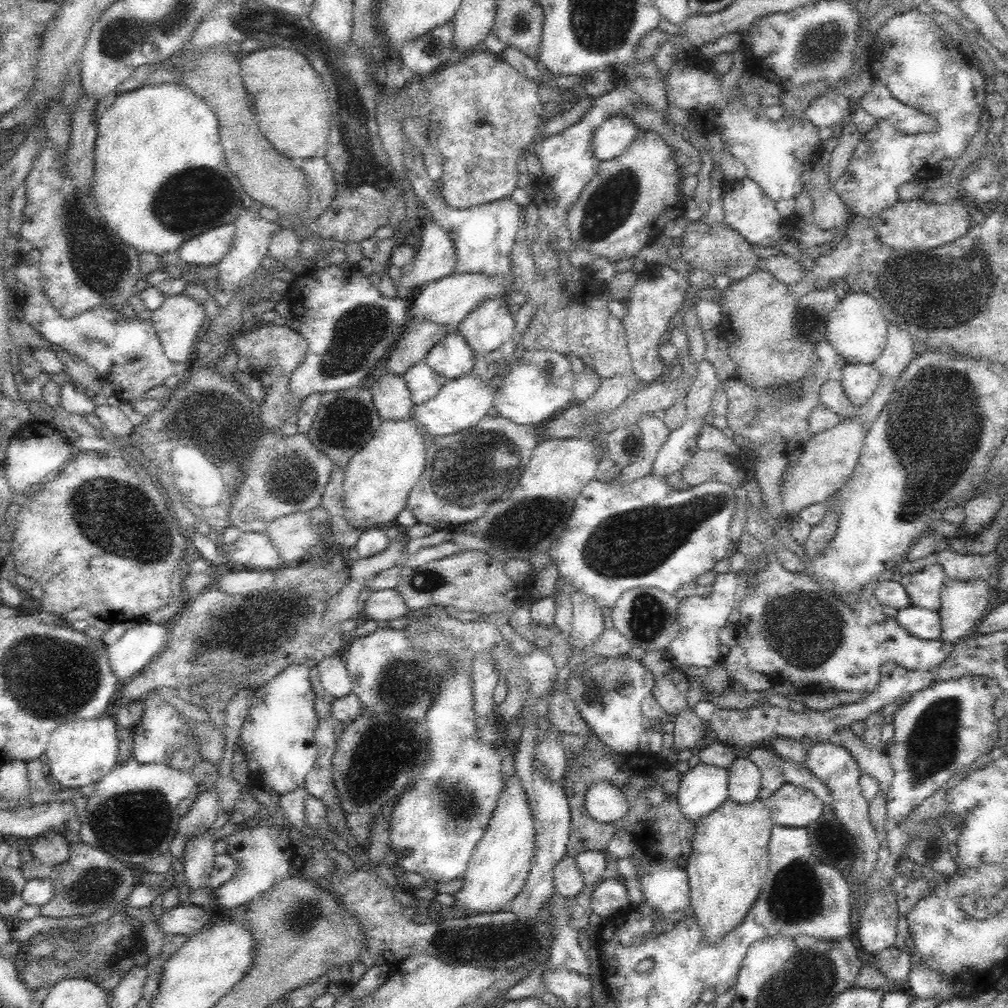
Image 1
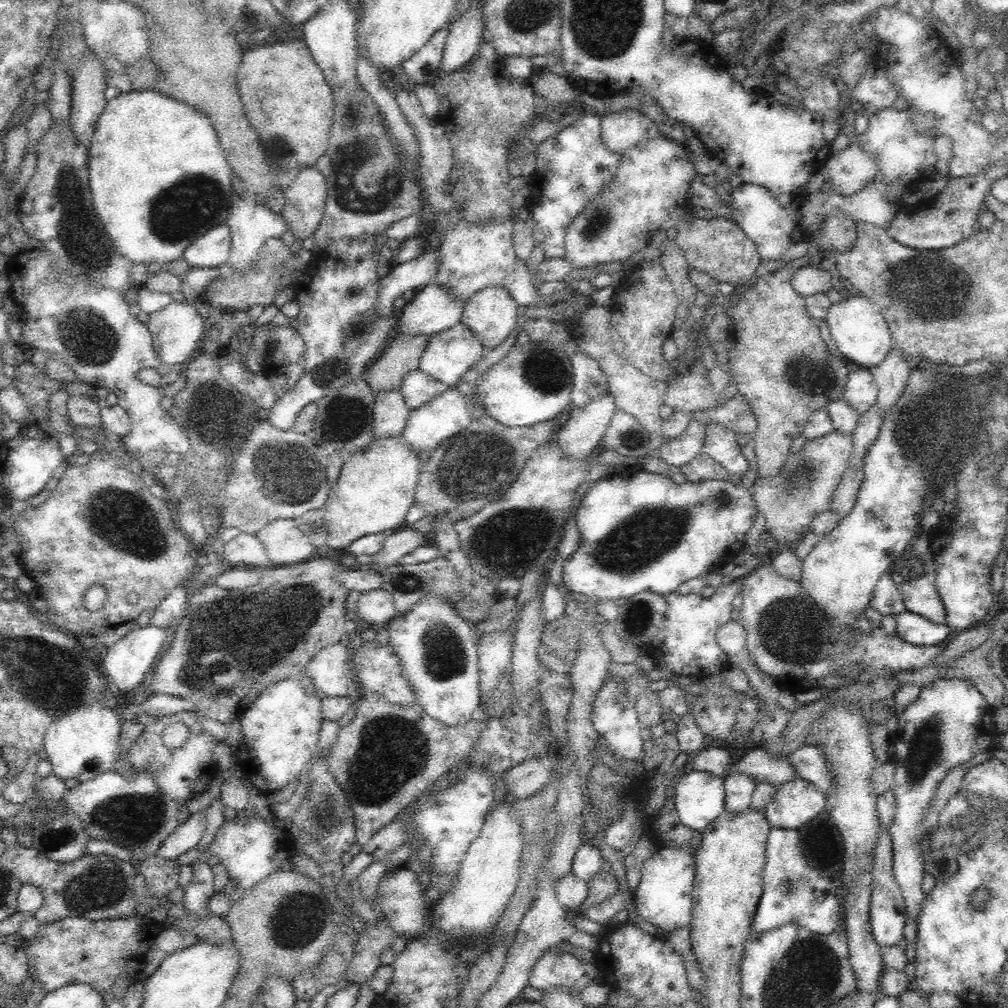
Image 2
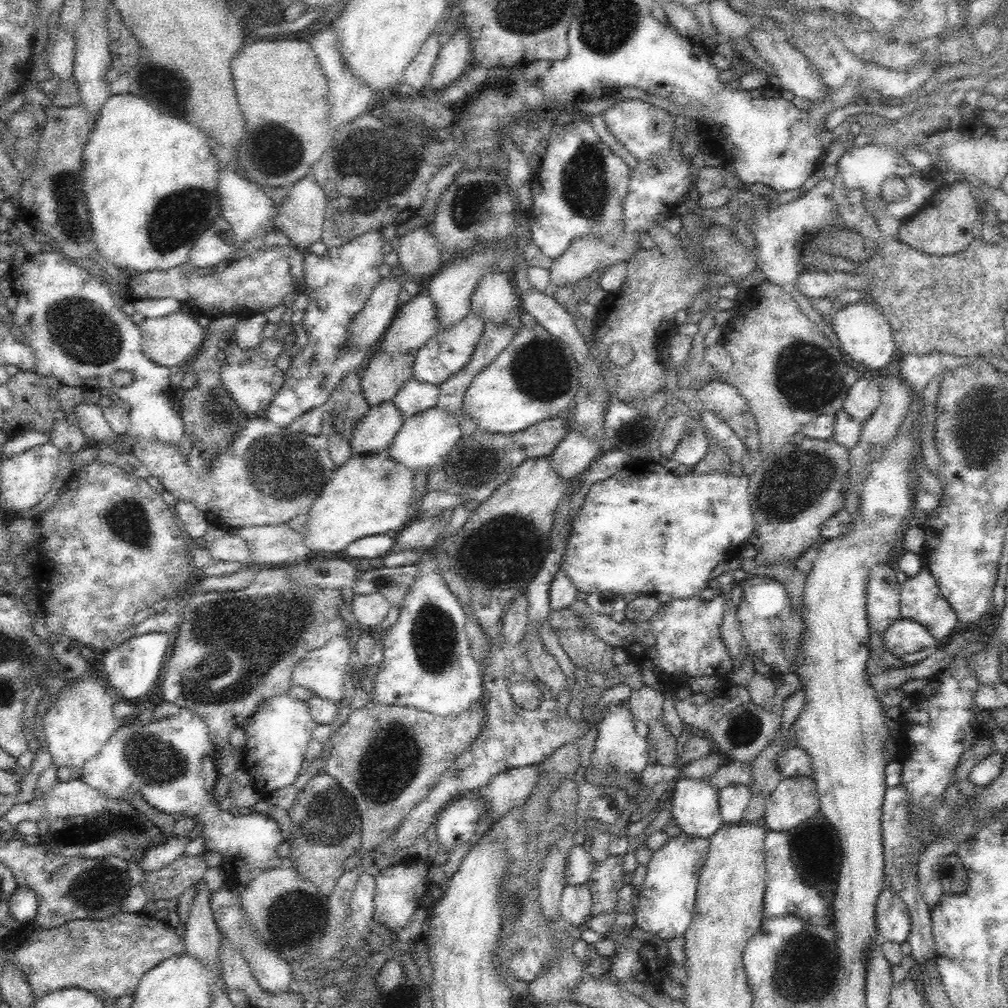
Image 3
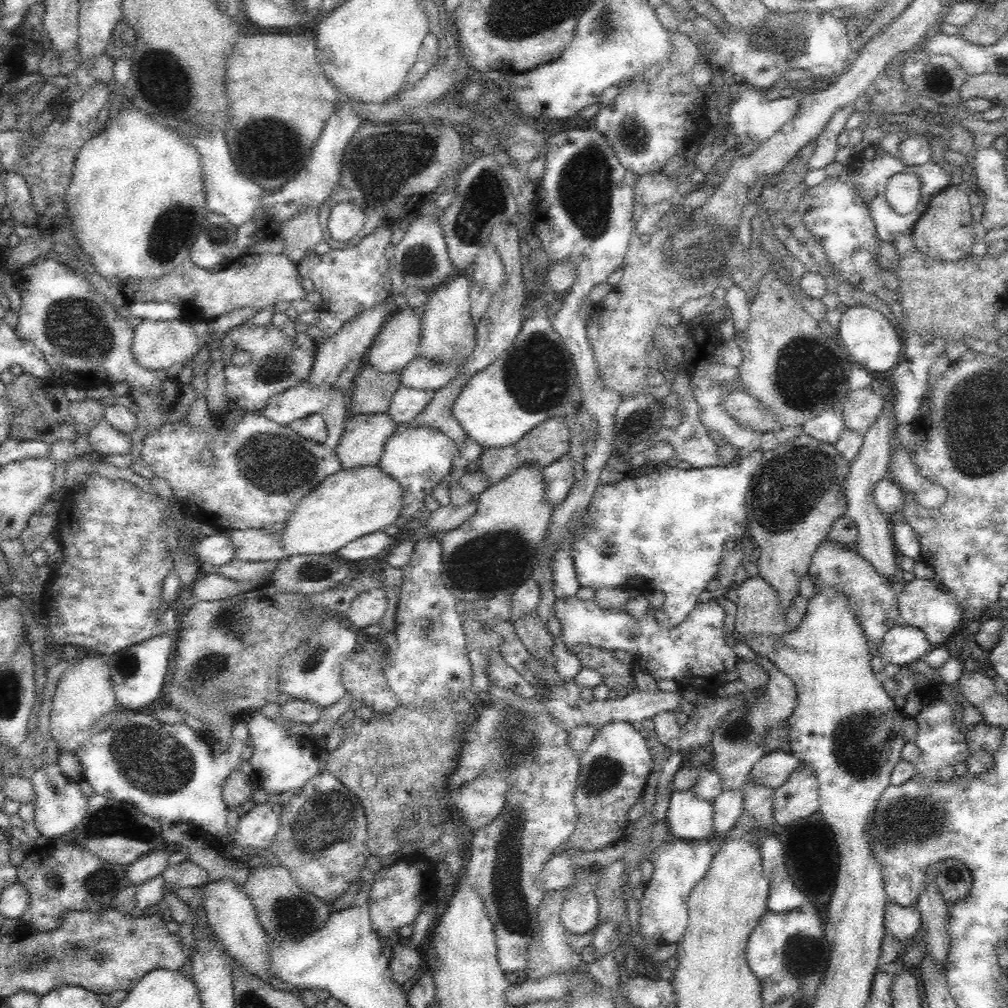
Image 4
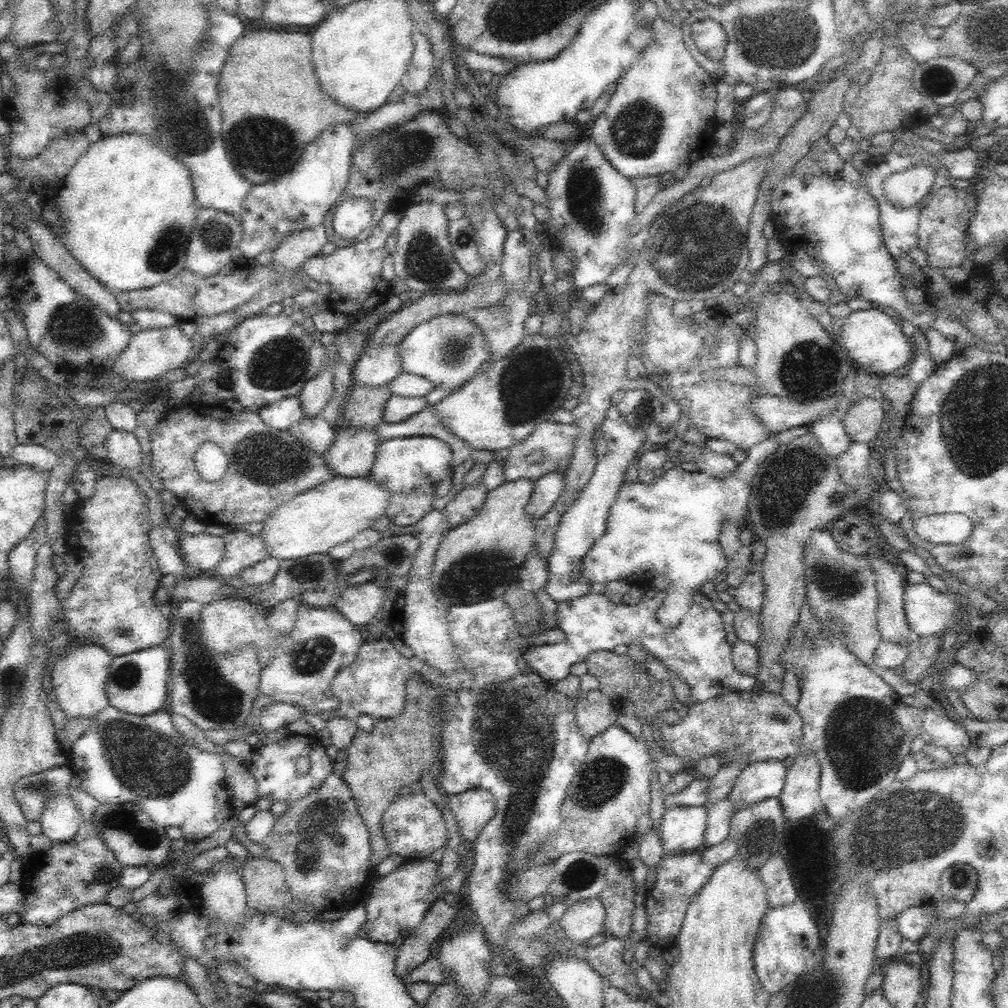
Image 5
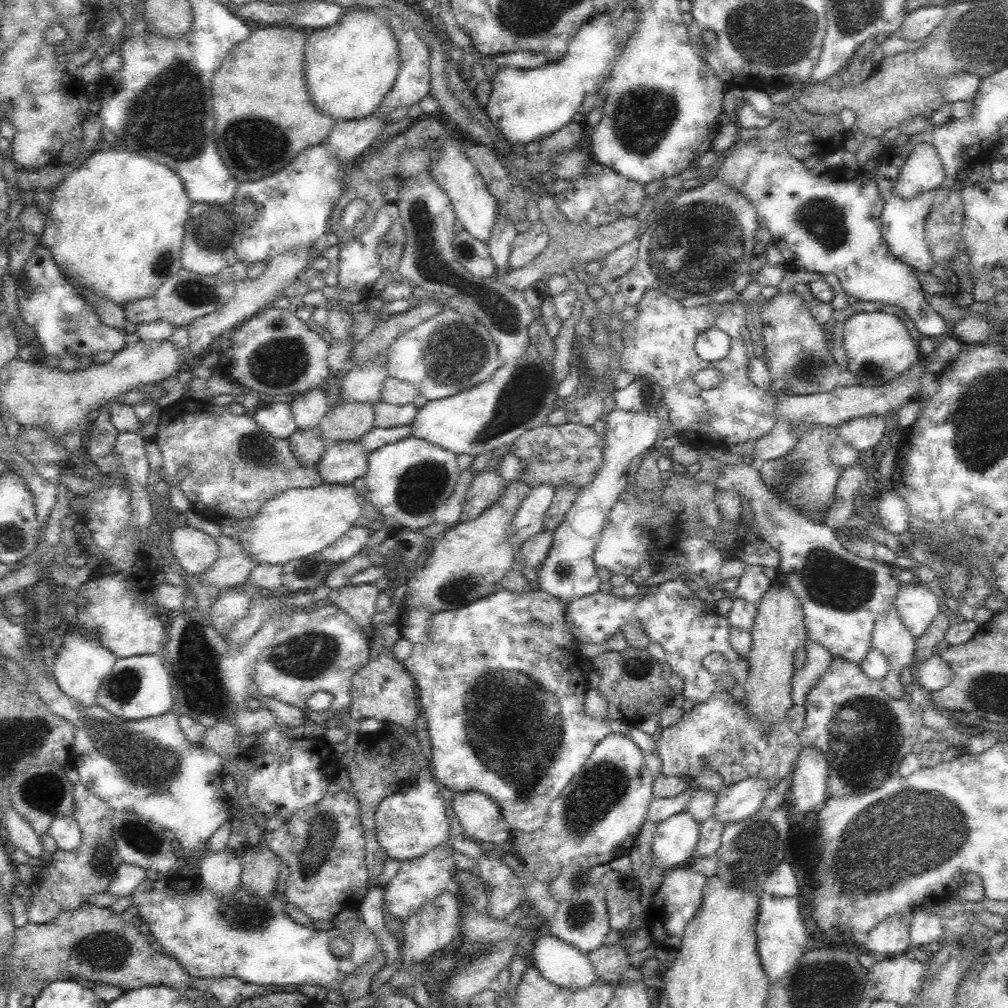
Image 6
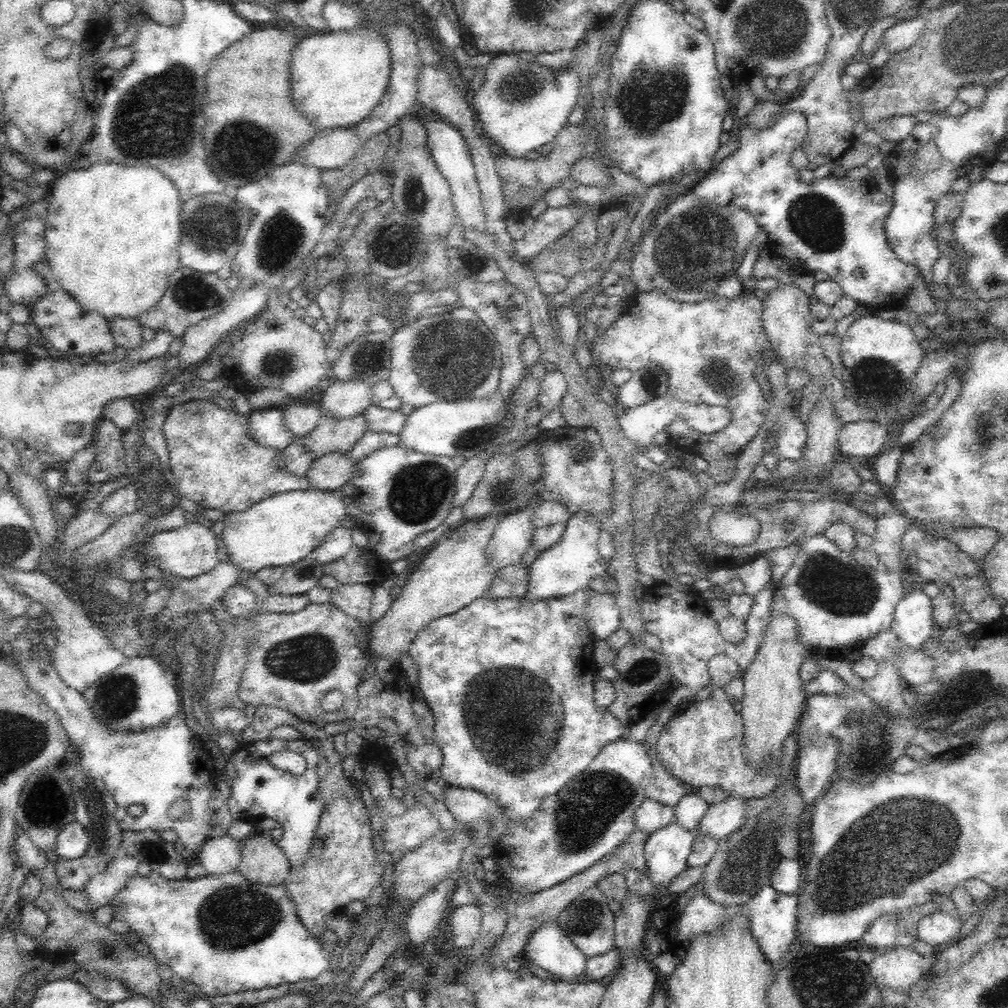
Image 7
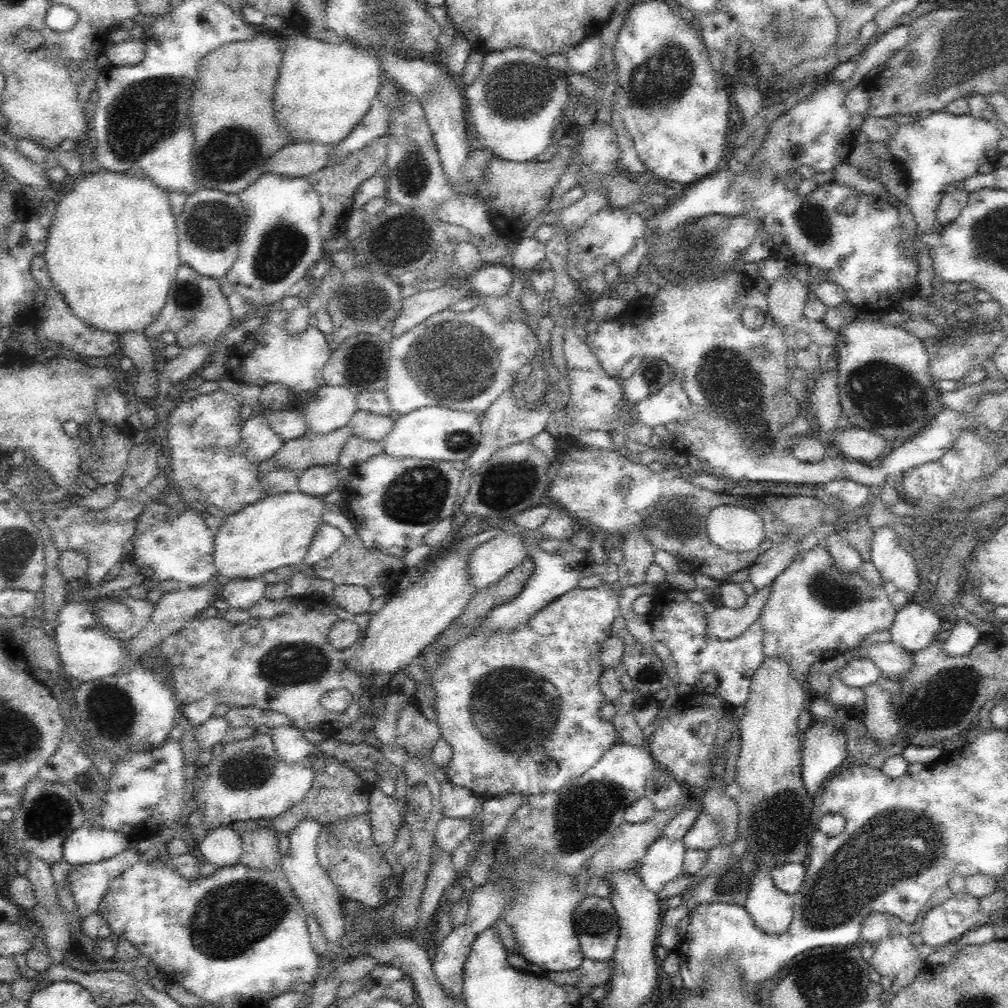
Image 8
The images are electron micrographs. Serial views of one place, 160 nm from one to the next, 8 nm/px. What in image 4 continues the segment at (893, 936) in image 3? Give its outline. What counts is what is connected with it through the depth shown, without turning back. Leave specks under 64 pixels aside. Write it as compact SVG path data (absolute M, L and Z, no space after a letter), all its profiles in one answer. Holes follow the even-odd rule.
M887 903L885 914L885 933L892 934L900 941L912 941L921 929L921 915L915 906Z

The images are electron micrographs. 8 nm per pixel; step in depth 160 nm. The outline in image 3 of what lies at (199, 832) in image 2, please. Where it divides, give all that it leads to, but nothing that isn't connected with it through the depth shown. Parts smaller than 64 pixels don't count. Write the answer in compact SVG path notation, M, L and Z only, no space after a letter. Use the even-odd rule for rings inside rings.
M187 836L172 837L166 843L156 846L156 848L142 851L137 858L138 864L144 869L144 872L152 872L164 868L174 862L180 855L184 855L184 850L188 843Z

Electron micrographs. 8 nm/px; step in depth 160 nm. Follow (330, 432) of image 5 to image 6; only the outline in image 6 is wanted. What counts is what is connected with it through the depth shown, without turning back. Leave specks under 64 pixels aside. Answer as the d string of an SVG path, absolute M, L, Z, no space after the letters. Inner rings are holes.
M298 429L288 438L292 453L307 468L316 468L325 451L325 441L318 429Z

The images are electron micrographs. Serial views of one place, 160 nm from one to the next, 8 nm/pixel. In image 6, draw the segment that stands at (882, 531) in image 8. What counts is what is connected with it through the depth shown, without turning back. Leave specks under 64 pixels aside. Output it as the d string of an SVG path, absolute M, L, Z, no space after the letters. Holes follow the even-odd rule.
M893 488L882 496L878 508L876 520L885 530L893 533L909 531L909 507Z

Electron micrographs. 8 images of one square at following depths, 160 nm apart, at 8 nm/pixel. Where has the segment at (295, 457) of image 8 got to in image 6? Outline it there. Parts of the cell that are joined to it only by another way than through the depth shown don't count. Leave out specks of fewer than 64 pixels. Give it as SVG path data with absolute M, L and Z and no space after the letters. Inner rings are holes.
M341 400L320 419L316 429L324 438L325 447L340 440L360 440L374 426L372 403Z

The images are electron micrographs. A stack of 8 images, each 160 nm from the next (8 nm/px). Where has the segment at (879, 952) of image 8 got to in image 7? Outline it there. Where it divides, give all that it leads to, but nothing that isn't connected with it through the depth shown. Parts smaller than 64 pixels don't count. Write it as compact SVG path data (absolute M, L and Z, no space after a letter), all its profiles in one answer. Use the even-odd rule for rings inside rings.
M904 946L888 947L884 954L876 956L867 972L872 974L878 989L894 989L898 992L908 991L914 987L936 962L936 952L921 956L912 948Z

